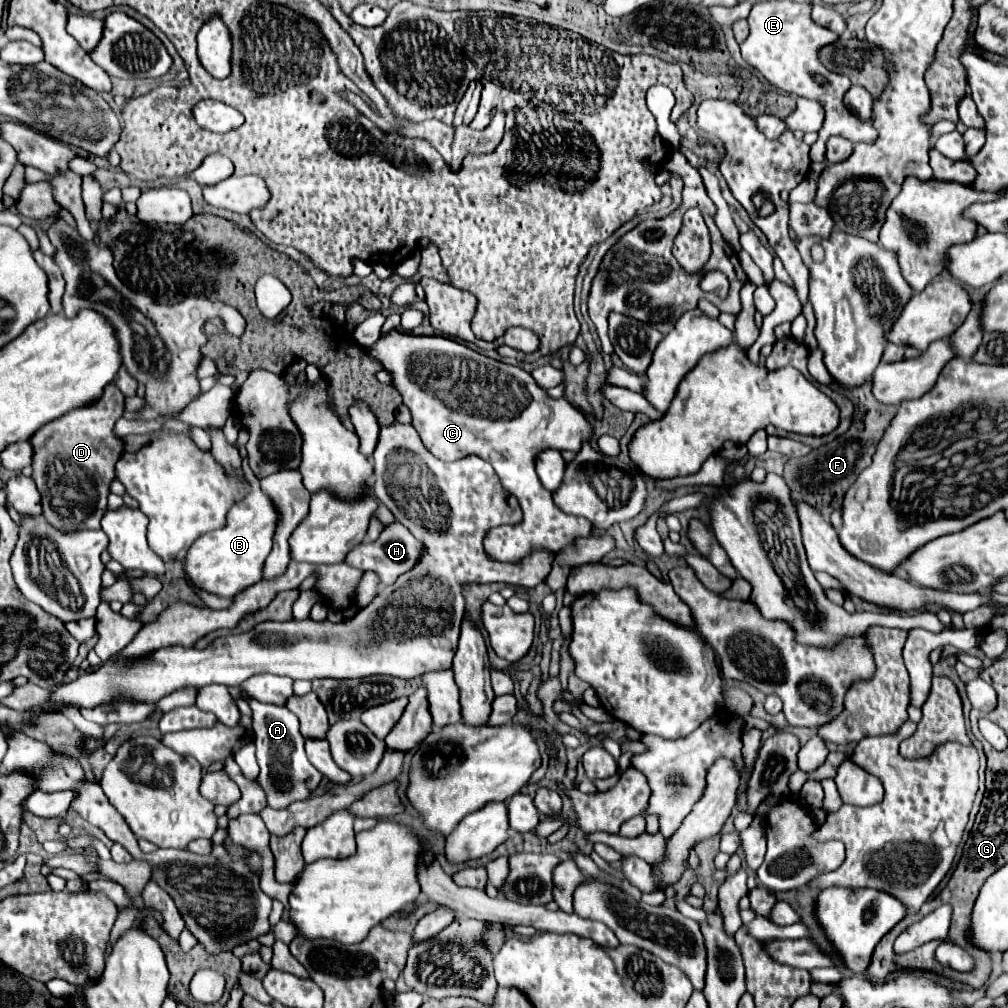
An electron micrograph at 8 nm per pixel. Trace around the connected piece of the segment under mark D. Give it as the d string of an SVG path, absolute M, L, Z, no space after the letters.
M108 384L100 402L70 410L64 418L44 424L32 438L32 480L42 494L42 518L64 534L96 530L106 514L106 498L114 480L114 462L124 450L124 440L114 434L114 424L124 414L124 396Z

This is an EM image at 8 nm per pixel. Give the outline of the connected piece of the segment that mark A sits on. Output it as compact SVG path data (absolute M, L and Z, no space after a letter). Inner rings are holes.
M240 690L242 698L252 708L254 718L254 734L256 734L256 756L260 764L260 776L258 782L266 792L266 802L274 810L284 810L284 806L290 806L296 800L308 800L310 794L320 786L322 774L308 762L304 754L304 738L298 730L298 718L282 706L264 704ZM266 754L266 756L264 756ZM304 756L304 758L300 758ZM298 762L298 764L296 764Z

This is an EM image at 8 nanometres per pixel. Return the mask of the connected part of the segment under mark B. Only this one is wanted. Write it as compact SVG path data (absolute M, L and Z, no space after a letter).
M248 458L242 459L242 469L249 484L252 484L250 492L248 492L248 498L244 498L242 502L236 502L230 512L228 512L228 524L220 530L212 530L210 534L202 534L188 550L186 558L184 558L184 572L186 572L186 578L200 590L204 592L210 592L210 594L216 594L220 598L234 598L236 594L240 594L240 590L246 590L248 586L256 584L262 576L262 564L266 560L266 556L270 554L272 550L272 534L274 534L274 528L276 528L276 520L278 520L278 514L274 510L274 504L270 502L270 498L260 490L260 484L258 484L258 478L254 478L252 470L248 463Z

